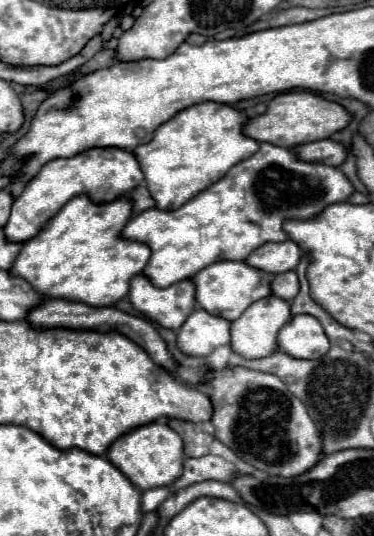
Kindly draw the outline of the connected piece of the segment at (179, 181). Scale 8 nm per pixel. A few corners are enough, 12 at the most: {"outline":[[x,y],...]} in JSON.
{"outline":[[195,104],[137,146],[157,208],[175,210],[259,142],[249,114]]}

